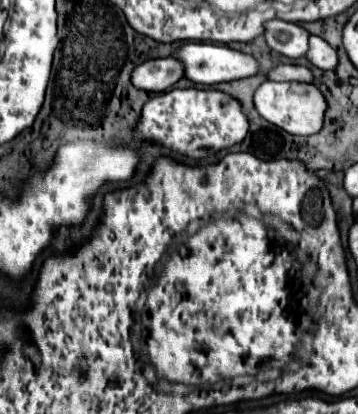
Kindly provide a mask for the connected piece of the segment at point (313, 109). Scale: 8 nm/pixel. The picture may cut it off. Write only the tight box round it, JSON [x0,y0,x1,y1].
[254,81,328,135]

